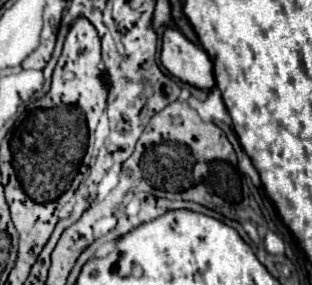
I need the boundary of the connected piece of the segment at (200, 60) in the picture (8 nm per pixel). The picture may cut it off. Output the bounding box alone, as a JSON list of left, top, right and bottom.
[161,27,215,89]

